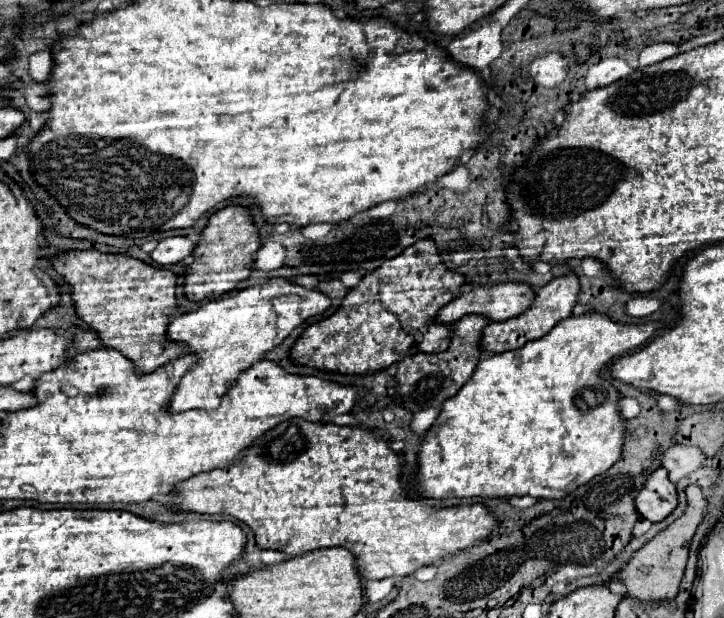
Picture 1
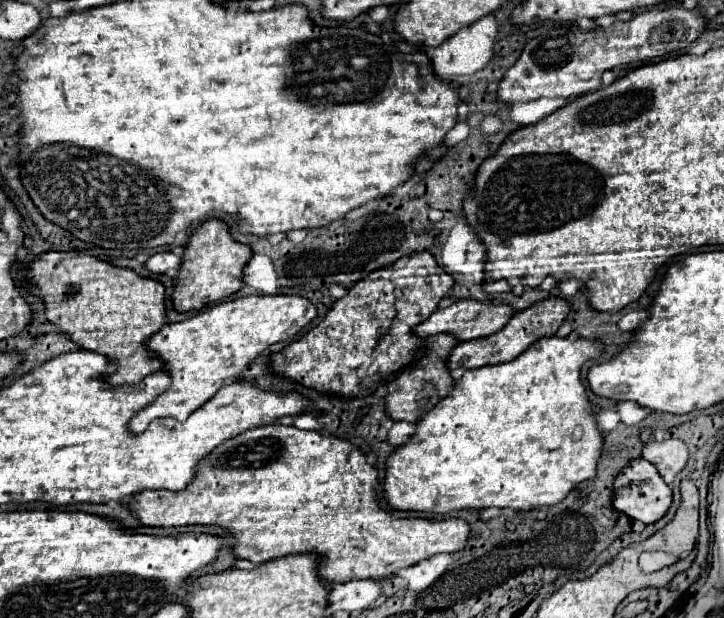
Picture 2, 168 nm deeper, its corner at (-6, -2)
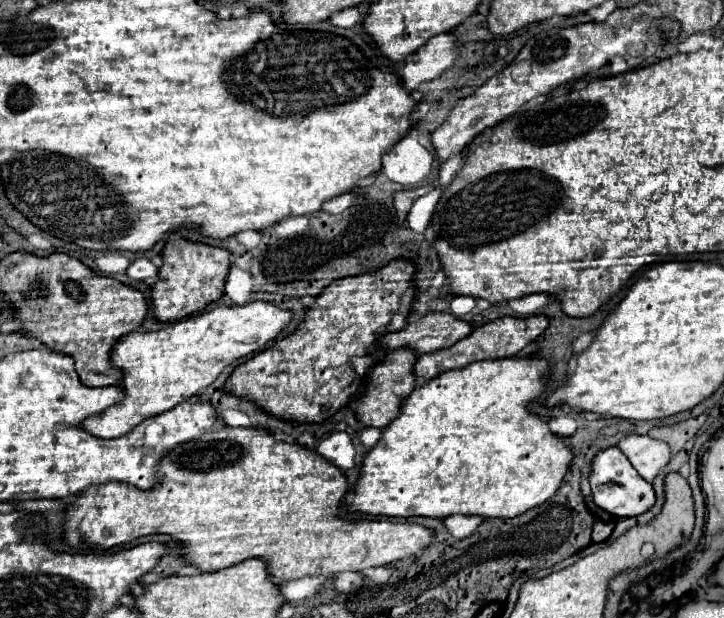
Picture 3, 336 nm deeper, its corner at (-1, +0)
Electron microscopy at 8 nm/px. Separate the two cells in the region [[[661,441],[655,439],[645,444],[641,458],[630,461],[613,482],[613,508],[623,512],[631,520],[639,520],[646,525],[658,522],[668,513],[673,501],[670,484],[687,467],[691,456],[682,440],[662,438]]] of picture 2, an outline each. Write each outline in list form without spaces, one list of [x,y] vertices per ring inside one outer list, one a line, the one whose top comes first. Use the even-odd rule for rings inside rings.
[[[662,438],[661,441],[655,439],[645,444],[641,457],[654,464],[663,481],[670,485],[687,467],[691,455],[680,439]]]
[[[642,457],[630,461],[630,464],[622,469],[613,482],[613,489],[613,508],[623,512],[631,520],[639,520],[646,525],[661,520],[668,513],[668,508],[673,501],[673,490],[670,485],[663,481],[662,475],[658,473],[658,469],[655,469],[654,464]]]

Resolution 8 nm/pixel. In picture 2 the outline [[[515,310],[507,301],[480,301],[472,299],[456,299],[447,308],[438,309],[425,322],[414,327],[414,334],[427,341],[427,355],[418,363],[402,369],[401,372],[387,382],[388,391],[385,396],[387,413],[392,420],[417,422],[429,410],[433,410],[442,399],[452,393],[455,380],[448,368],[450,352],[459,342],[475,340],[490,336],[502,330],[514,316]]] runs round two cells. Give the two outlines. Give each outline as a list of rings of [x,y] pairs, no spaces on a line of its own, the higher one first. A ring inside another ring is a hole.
[[[456,299],[456,302],[450,304],[447,308],[438,309],[434,314],[431,314],[425,322],[414,327],[414,334],[427,340],[430,336],[435,336],[440,333],[454,334],[459,342],[465,340],[475,340],[484,336],[490,336],[502,330],[506,323],[514,316],[515,310],[511,303],[507,301],[480,301],[472,299]]]
[[[440,333],[427,338],[427,355],[419,359],[418,363],[402,369],[401,372],[387,382],[388,391],[385,396],[387,413],[392,420],[417,422],[429,410],[433,410],[442,399],[452,393],[455,380],[448,368],[450,352],[459,343],[454,334]]]

